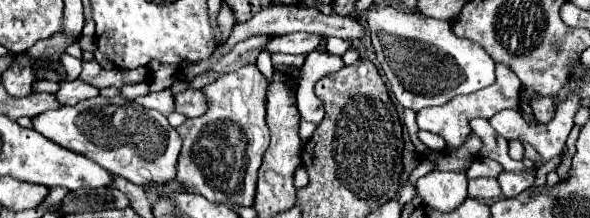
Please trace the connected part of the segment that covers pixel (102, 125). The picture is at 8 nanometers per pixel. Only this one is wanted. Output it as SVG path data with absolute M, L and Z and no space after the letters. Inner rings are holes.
M99 95L79 105L47 111L33 119L33 127L53 143L93 159L113 175L125 177L139 187L149 187L151 183L165 185L177 175L177 157L181 151L177 131L159 111L145 109L123 95L111 99Z

